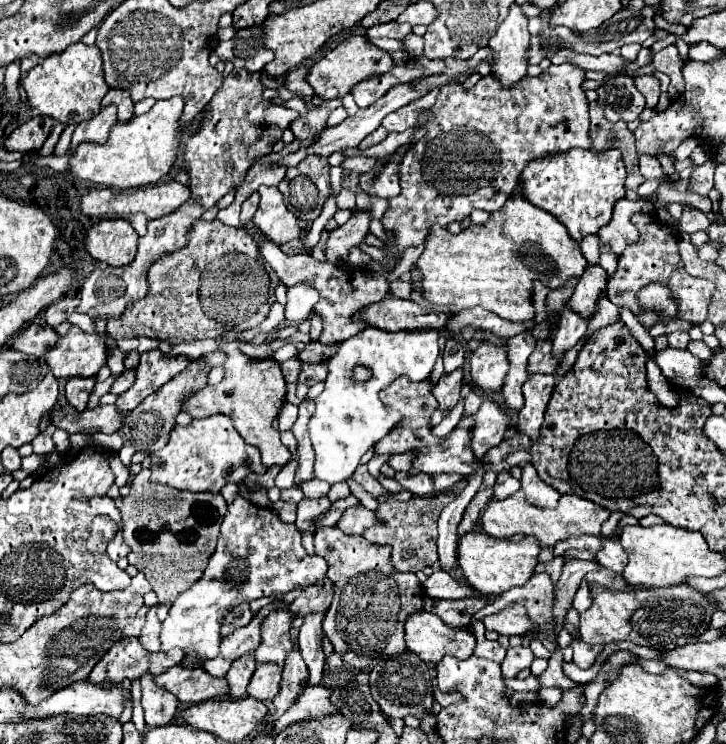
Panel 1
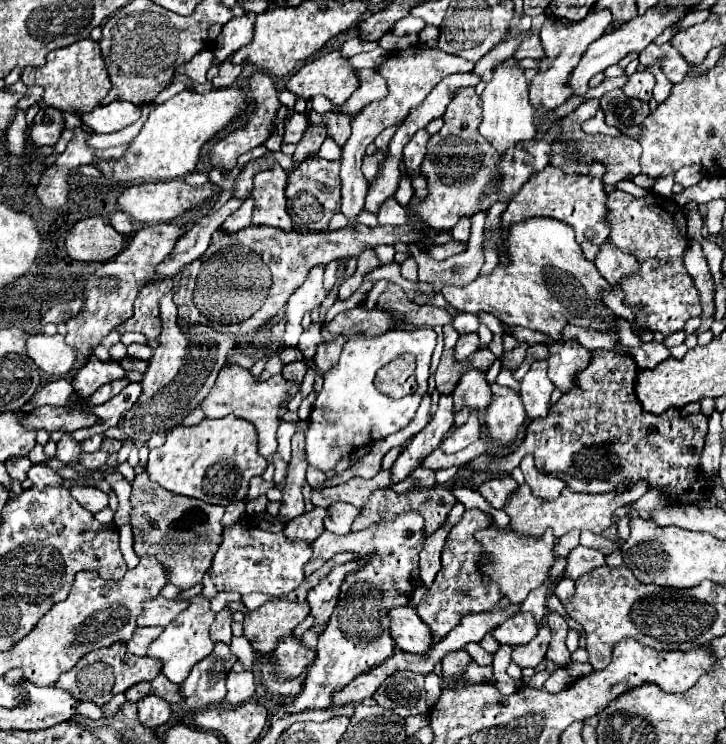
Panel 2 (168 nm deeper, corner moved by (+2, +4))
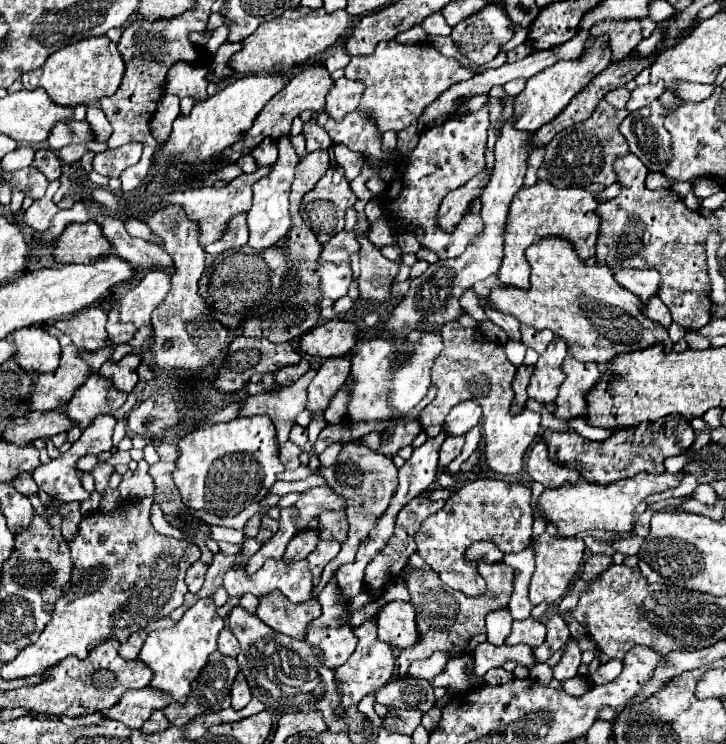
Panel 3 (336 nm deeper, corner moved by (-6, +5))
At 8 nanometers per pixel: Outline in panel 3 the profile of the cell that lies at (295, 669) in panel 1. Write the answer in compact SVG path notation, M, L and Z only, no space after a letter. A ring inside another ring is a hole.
M370 694L370 696L366 696L366 698L362 698L362 700L360 700L358 710L360 710L360 712L362 712L370 722L378 724L378 714L374 712L374 702L376 702L376 698Z

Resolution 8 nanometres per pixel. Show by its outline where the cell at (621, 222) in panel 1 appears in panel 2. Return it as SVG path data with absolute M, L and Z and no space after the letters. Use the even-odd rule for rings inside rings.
M608 239L604 245L600 245L600 253L594 265L610 285L620 285L626 277L636 275L640 271L638 261L632 255L624 255L622 251L616 251L616 247L608 243Z

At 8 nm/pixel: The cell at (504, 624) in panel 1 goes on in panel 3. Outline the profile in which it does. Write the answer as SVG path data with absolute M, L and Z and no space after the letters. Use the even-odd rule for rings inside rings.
M526 618L526 620L514 620L512 624L512 632L506 638L508 646L514 644L528 644L532 648L540 646L546 638L546 626L540 620L534 618Z

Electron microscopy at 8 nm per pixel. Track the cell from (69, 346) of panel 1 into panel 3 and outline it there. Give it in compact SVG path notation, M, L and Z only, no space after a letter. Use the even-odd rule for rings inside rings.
M30 326L20 328L12 334L16 342L16 356L14 360L26 372L52 372L60 364L60 344L58 338L50 336L46 330Z

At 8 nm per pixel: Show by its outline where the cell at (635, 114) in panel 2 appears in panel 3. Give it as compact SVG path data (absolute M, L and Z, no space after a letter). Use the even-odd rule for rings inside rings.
M652 102L650 106L644 106L644 110L630 112L620 124L620 132L626 138L630 152L638 156L652 172L662 172L672 156L670 134L662 124L666 112L668 110L658 102Z

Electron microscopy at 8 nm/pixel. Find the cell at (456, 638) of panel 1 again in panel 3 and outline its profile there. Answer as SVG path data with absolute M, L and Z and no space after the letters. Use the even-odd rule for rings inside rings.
M388 602L378 612L378 638L394 648L408 648L420 642L416 614L410 602Z

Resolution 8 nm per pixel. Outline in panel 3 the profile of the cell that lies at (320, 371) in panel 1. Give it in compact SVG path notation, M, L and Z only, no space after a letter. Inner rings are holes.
M302 360L300 364L294 364L294 366L284 366L282 370L276 372L276 382L280 382L282 386L286 384L292 384L296 382L302 374L306 374L310 370L310 364L306 360Z

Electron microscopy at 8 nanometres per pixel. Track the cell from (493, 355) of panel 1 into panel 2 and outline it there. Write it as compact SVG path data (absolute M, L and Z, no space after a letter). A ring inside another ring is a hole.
M476 369L468 371L462 375L458 387L452 393L454 399L454 413L458 413L460 409L468 407L470 411L478 411L478 409L486 409L490 399L492 399L492 391L490 385L486 383L484 375Z

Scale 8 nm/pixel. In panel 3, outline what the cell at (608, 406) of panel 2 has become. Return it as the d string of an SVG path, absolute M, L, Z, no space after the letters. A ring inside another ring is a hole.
M668 416L658 422L642 422L640 426L616 428L612 430L612 436L602 442L586 440L572 430L556 432L556 438L558 444L560 442L562 444L560 446L548 444L548 452L552 460L556 460L562 466L568 466L570 462L580 472L580 476L592 484L612 484L614 480L632 478L638 472L664 474L664 456L684 454L694 442L694 430L686 418Z

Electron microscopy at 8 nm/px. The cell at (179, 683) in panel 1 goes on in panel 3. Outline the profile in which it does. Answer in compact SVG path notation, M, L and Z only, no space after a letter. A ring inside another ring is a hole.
M146 686L124 694L116 706L104 710L104 716L110 720L120 720L130 728L140 728L156 708L164 710L166 706L168 702L164 702L164 694L160 694L160 690L152 690L152 686Z

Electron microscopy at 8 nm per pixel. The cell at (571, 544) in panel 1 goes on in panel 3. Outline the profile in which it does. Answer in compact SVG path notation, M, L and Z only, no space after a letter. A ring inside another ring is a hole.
M640 536L622 538L622 540L612 542L612 548L614 548L616 552L624 554L624 556L632 556L632 554L636 554L636 552L638 552L638 548L642 546L642 542L644 542L644 538L640 538Z

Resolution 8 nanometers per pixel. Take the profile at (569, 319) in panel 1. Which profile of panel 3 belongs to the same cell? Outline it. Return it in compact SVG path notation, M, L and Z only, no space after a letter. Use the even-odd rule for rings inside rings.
M568 356L564 358L562 370L566 374L566 380L558 388L558 398L556 398L556 416L562 420L572 420L586 410L586 396L588 390L598 382L600 378L600 368L596 362L578 362Z

